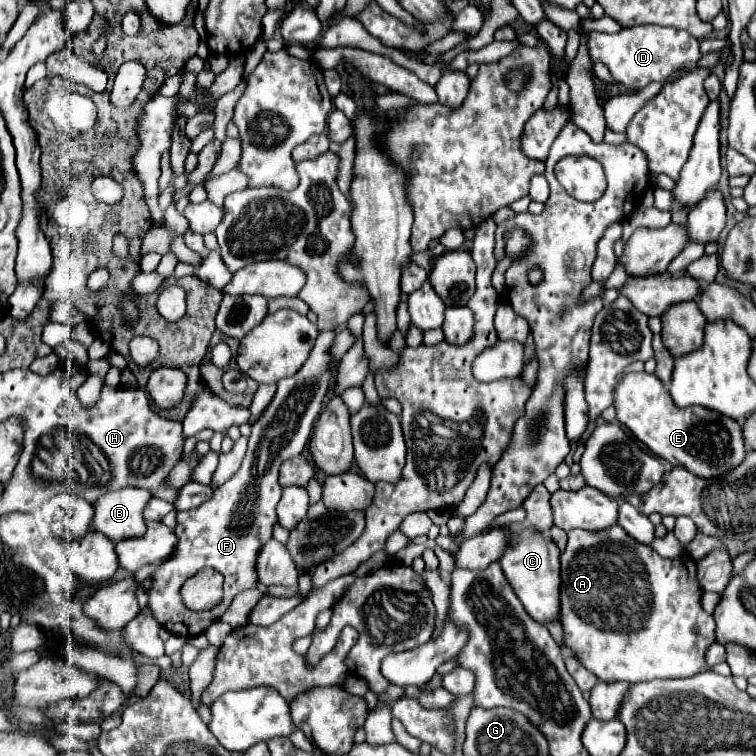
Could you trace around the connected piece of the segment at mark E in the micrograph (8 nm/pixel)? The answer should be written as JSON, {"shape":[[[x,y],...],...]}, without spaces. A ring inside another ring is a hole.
{"shape":[[[626,374],[616,388],[614,406],[618,412],[618,422],[628,426],[652,454],[670,462],[672,466],[686,468],[698,478],[724,476],[746,456],[742,428],[736,424],[736,420],[728,420],[726,416],[708,412],[706,408],[676,408],[670,392],[654,374]]]}

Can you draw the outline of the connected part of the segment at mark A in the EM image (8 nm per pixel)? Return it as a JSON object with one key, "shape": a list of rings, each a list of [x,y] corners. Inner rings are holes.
{"shape":[[[614,526],[606,528],[602,532],[584,532],[584,530],[572,530],[568,532],[568,544],[564,552],[560,554],[560,624],[564,628],[564,648],[572,650],[572,654],[580,660],[584,668],[588,668],[592,674],[598,676],[602,682],[616,682],[624,680],[628,684],[638,684],[638,682],[648,682],[656,678],[688,678],[694,676],[696,672],[704,670],[704,654],[706,648],[716,640],[714,636],[714,618],[712,614],[706,614],[700,606],[702,598],[702,588],[696,580],[696,562],[692,556],[684,554],[680,558],[662,558],[658,552],[652,550],[652,546],[640,544],[632,536],[624,532],[624,528]]]}

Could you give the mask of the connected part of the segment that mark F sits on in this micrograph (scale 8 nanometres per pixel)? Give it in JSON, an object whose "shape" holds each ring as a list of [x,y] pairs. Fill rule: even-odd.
{"shape":[[[320,332],[304,368],[296,376],[278,382],[278,390],[262,412],[262,416],[252,424],[252,434],[248,438],[248,452],[240,470],[222,486],[214,488],[214,496],[194,510],[178,512],[178,526],[174,528],[178,536],[178,546],[174,556],[162,564],[154,574],[150,574],[152,584],[148,588],[148,608],[156,622],[176,636],[198,636],[202,634],[214,618],[218,618],[238,594],[238,590],[256,586],[256,552],[268,536],[272,536],[272,524],[276,522],[276,504],[282,494],[278,484],[278,468],[282,460],[300,454],[310,440],[314,422],[324,408],[330,386],[336,382],[338,360],[330,354],[336,332]],[[202,568],[214,568],[224,576],[224,596],[222,602],[210,610],[188,610],[182,602],[180,588],[182,580],[188,580]]]}

